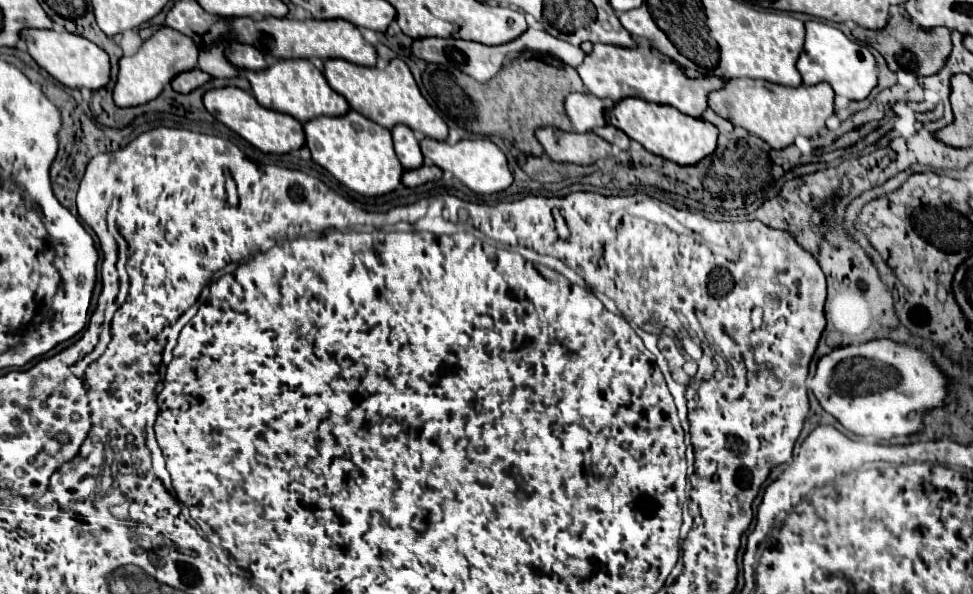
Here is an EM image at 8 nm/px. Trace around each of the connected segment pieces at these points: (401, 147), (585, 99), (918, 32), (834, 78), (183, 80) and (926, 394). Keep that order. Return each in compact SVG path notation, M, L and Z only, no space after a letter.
M396 124L392 128L392 140L394 140L396 156L400 158L400 164L406 170L418 168L422 164L422 152L420 152L420 146L418 146L418 140L414 138L414 132L408 126Z
M588 92L571 93L564 100L564 110L568 112L568 118L572 122L572 128L576 132L590 132L596 126L604 126L604 114L614 106L608 98L596 98Z
M892 14L888 24L884 28L880 28L880 30L868 30L868 28L856 26L852 30L852 36L856 40L876 48L884 56L884 60L886 60L886 64L888 64L888 68L892 72L906 70L906 72L914 72L916 76L932 76L932 74L936 74L944 66L944 62L946 62L946 58L948 58L948 54L952 50L950 30L948 28L924 30L922 26L914 24L904 14Z
M810 20L806 26L806 42L804 52L798 58L798 72L804 84L828 82L838 96L846 96L848 100L864 100L870 90L876 86L876 64L872 52L864 44L856 44L846 38L838 28Z
M194 68L194 70L188 70L188 72L178 74L178 76L172 80L172 88L174 88L176 92L184 92L184 94L186 94L186 92L190 92L190 90L202 86L202 84L208 82L208 80L210 80L210 74L202 72L200 68Z
M870 340L860 346L840 346L830 354L822 356L816 366L816 374L812 378L812 392L822 404L822 408L832 414L846 430L874 440L888 440L892 436L906 436L912 432L920 432L922 426L922 412L926 408L936 408L948 404L946 398L946 376L932 364L930 356L910 348L906 344L898 344L892 340Z

